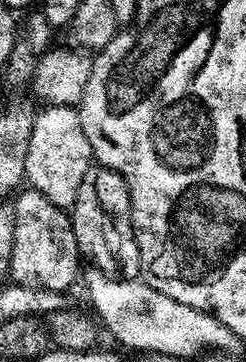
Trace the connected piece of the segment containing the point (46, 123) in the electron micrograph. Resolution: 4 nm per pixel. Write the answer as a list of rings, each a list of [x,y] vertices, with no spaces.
[[[65,104],[43,106],[35,113],[33,130],[29,134],[29,154],[25,154],[26,183],[34,191],[42,188],[73,188],[81,186],[81,178],[93,166],[89,138],[81,126],[81,118],[74,107]]]

